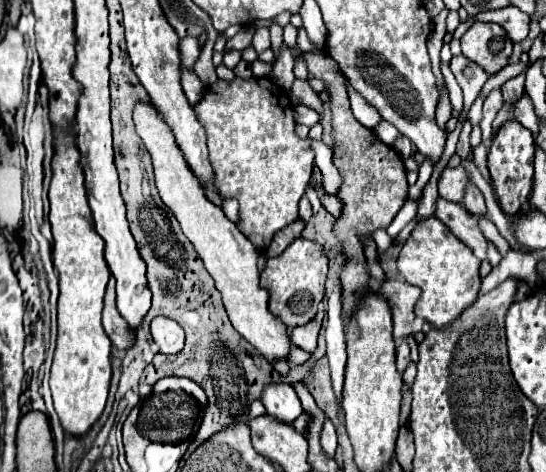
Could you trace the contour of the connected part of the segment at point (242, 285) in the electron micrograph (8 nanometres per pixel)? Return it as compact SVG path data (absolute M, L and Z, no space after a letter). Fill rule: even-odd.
M139 101L133 109L133 121L137 127L137 135L143 139L153 159L155 183L157 183L159 195L163 203L171 209L171 213L177 217L185 237L193 243L195 251L205 263L205 269L215 279L215 285L223 295L223 303L231 317L233 327L259 353L263 353L269 363L273 363L275 359L285 359L289 353L287 327L277 317L273 317L267 309L269 293L259 287L259 271L257 271L259 251L247 241L247 237L243 237L237 225L225 217L223 209L207 199L197 175L187 165L179 145L175 145L171 127L163 119L163 115L159 115L159 109L155 109L151 101L149 103Z

